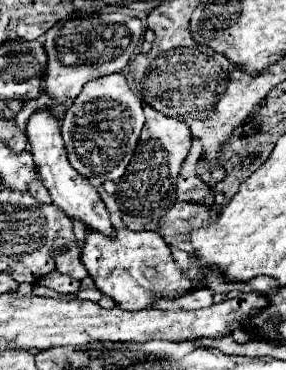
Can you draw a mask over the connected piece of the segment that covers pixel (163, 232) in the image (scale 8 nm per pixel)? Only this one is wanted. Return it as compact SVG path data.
M177 201L171 205L171 211L167 211L161 219L145 219L145 217L133 217L129 213L123 213L123 223L131 231L149 229L159 233L169 245L175 245L187 253L193 255L193 247L189 243L189 231L193 227L205 225L211 219L215 219L217 213L201 203L189 203L189 201Z

